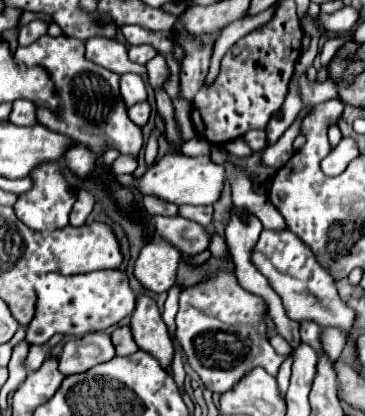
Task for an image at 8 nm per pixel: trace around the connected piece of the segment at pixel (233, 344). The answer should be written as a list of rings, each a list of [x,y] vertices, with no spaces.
[[[220,271],[214,279],[180,291],[180,307],[176,313],[176,337],[188,357],[188,365],[200,375],[206,389],[224,393],[242,379],[248,367],[264,367],[274,375],[274,363],[270,363],[270,343],[266,337],[266,325],[260,315],[264,301],[242,289],[234,275]]]

